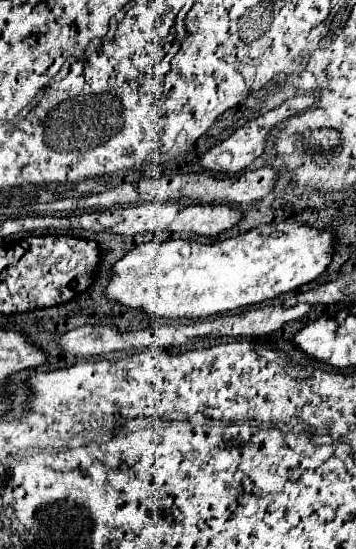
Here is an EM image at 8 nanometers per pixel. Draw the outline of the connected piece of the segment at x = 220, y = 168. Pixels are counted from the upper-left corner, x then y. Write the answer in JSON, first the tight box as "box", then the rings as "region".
{"box":[200,94,314,176],"region":[[[300,94],[300,96],[294,96],[294,98],[286,100],[282,106],[278,106],[278,108],[266,112],[264,116],[260,116],[260,118],[256,118],[256,120],[244,124],[242,128],[238,128],[228,140],[224,140],[222,144],[218,144],[218,146],[214,146],[210,152],[206,152],[206,154],[202,156],[202,160],[200,160],[200,164],[202,164],[208,172],[218,172],[218,174],[230,174],[230,176],[232,176],[232,174],[242,172],[252,160],[256,160],[256,158],[264,152],[264,148],[266,148],[266,138],[268,138],[268,134],[272,132],[272,128],[274,128],[276,124],[280,124],[282,120],[286,120],[286,118],[290,118],[290,116],[296,116],[296,114],[308,110],[312,104],[314,104],[314,94]]]}

